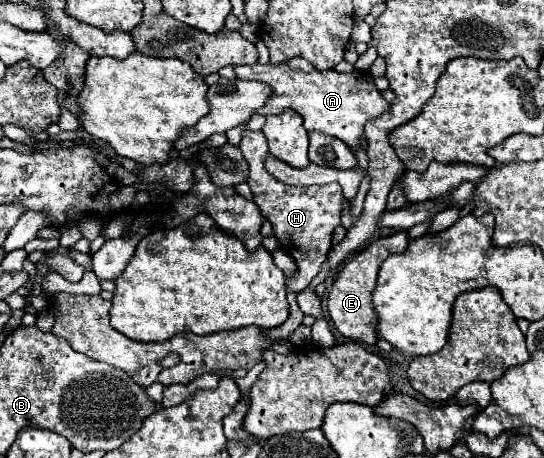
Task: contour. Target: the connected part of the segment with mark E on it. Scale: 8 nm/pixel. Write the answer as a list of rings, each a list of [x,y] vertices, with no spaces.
[[[398,231],[396,235],[390,237],[382,237],[372,241],[366,249],[362,249],[360,253],[356,253],[350,261],[346,261],[340,271],[334,277],[334,283],[328,291],[328,313],[330,319],[334,321],[334,327],[350,339],[356,339],[358,343],[368,343],[374,345],[378,335],[374,331],[374,307],[372,307],[372,289],[376,285],[376,275],[378,269],[382,265],[382,261],[392,255],[392,253],[402,253],[408,247],[408,233],[406,231]]]

